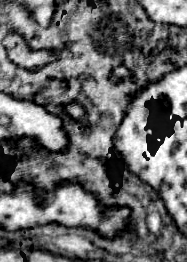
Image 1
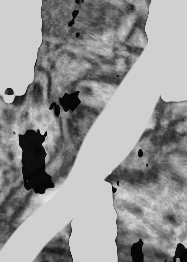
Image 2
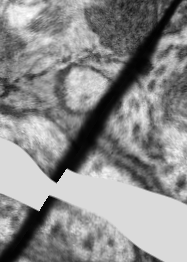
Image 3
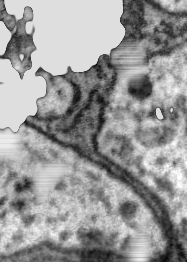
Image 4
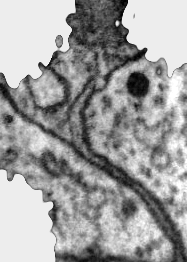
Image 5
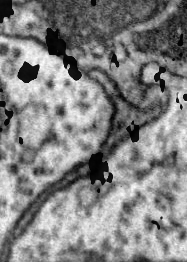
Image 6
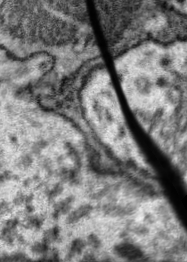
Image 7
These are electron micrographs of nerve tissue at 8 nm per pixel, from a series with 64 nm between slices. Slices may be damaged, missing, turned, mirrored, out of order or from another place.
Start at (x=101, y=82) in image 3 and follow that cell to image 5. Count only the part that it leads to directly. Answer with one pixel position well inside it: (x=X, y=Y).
(x=49, y=93)

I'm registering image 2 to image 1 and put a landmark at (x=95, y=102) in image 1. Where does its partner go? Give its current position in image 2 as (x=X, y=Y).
(x=67, y=84)

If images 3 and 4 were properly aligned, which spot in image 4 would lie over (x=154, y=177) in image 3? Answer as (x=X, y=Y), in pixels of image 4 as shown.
(x=164, y=213)

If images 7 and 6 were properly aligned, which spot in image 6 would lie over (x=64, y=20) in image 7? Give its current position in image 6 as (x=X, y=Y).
(x=137, y=27)

